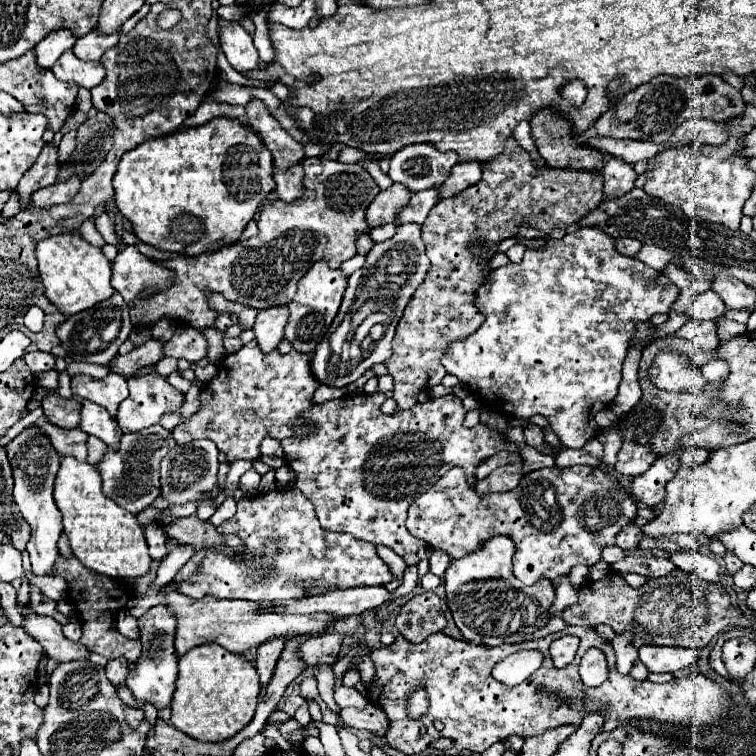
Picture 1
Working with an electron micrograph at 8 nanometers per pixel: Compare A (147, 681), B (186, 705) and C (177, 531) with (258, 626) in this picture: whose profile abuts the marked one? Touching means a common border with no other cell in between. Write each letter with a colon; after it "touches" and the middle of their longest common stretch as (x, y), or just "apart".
A: touches (174, 627)
B: touches (212, 643)
C: touches (189, 545)

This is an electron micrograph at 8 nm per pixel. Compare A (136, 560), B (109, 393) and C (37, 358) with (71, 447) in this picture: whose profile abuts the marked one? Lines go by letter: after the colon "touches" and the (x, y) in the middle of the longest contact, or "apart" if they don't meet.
A: touches (74, 457)
B: apart
C: apart

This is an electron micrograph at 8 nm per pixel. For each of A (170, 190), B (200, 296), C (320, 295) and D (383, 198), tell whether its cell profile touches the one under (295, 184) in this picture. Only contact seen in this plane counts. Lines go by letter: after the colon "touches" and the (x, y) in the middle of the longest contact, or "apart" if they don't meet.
A: touches (274, 179)
B: touches (295, 200)
C: apart
D: apart

